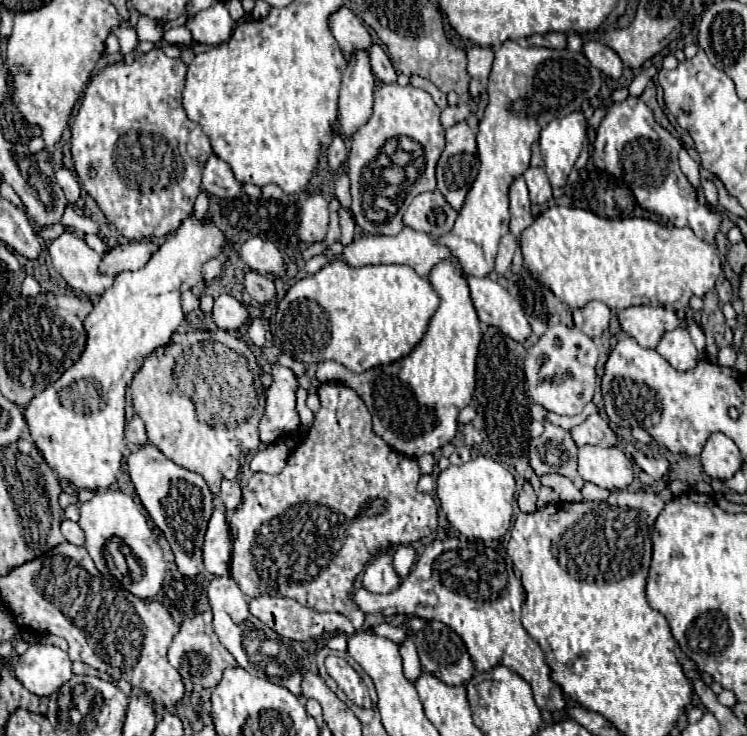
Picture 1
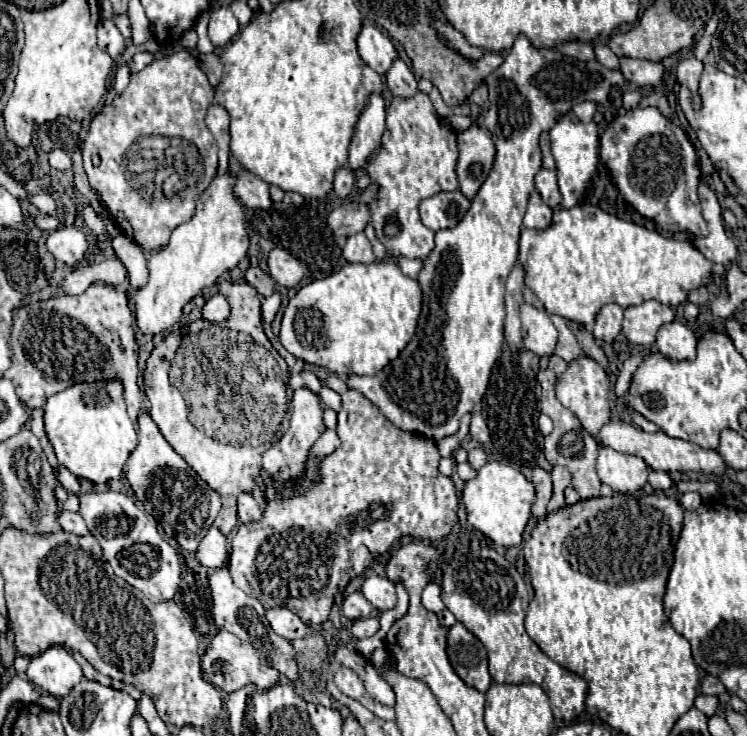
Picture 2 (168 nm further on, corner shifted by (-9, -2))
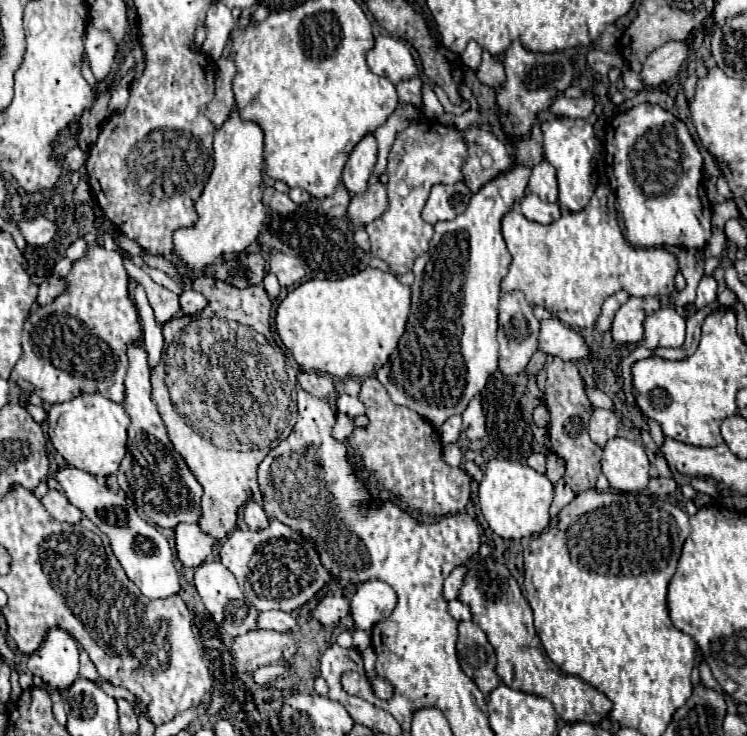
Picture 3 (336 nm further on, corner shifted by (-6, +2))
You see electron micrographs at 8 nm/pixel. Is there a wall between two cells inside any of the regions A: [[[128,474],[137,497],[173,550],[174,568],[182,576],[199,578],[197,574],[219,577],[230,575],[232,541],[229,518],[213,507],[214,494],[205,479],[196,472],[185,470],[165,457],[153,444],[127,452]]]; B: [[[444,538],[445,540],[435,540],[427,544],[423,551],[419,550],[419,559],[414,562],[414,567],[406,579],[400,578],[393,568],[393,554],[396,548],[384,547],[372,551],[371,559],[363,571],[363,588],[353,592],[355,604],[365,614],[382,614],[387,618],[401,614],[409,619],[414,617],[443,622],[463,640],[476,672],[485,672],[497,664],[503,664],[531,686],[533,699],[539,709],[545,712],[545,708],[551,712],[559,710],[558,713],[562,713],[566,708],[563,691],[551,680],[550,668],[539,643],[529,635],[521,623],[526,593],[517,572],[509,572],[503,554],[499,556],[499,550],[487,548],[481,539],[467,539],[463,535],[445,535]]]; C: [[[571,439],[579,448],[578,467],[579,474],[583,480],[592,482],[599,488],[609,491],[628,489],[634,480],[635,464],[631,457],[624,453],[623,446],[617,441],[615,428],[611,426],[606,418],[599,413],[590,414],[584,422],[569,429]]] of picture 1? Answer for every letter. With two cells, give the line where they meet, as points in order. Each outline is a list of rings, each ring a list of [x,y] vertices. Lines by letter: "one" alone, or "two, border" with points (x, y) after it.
A: two, border (214, 508), (207, 522), (202, 543), (202, 565), (204, 571)
B: two, border (402, 579), (398, 588), (389, 593), (377, 593), (363, 587)
C: two, border (618, 445), (603, 446), (586, 443), (579, 447)

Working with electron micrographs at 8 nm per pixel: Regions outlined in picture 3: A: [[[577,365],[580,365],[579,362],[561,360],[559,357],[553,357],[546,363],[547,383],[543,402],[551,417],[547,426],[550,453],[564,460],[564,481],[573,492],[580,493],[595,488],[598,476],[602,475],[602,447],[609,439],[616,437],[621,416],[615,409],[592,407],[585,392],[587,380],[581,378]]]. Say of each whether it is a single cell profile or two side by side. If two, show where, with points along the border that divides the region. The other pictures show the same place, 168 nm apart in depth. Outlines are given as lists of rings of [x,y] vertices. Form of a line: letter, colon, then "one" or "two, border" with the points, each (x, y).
A: two, border (592, 407), (587, 421), (587, 432), (601, 447)

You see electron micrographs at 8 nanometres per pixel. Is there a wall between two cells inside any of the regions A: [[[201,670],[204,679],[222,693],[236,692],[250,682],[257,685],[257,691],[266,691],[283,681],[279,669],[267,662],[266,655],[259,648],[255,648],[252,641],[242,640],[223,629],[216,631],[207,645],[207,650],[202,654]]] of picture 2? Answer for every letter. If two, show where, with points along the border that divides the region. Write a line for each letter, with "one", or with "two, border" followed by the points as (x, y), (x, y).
A: one

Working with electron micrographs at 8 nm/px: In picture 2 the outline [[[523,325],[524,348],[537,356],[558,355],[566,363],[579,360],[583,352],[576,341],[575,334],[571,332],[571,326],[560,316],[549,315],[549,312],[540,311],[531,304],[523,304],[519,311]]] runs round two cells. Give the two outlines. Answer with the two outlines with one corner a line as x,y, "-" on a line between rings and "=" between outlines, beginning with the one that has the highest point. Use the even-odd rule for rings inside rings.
525,303
520,308
519,316
523,325
524,348
539,357
553,356
559,335
549,312
=
550,315
550,319
552,319
559,335
554,355
564,359
566,363
579,360
583,352
576,341
575,334
571,332
570,324
560,316

